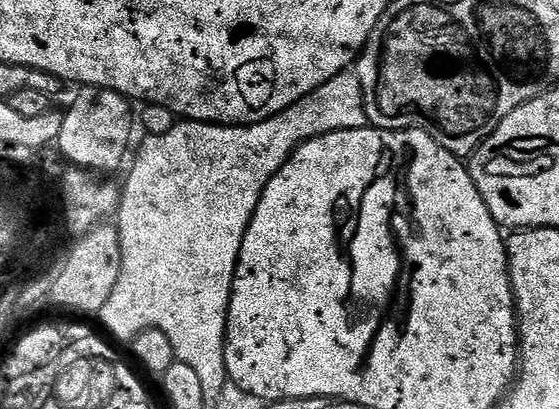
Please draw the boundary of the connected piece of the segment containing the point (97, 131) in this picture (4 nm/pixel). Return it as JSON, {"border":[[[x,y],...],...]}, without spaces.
{"border":[[[84,87],[83,89],[80,89],[78,92],[80,93],[79,96],[74,100],[73,104],[70,106],[69,112],[67,114],[64,113],[62,120],[60,121],[59,136],[57,139],[57,147],[59,146],[62,152],[62,154],[60,155],[68,163],[73,163],[82,168],[88,168],[91,171],[106,172],[105,170],[115,170],[120,166],[121,160],[124,158],[127,152],[127,148],[129,146],[129,142],[131,140],[131,128],[128,124],[131,118],[130,106],[132,105],[130,104],[130,101],[128,99],[123,97],[122,94],[115,93],[109,89],[101,89],[99,87]]]}

